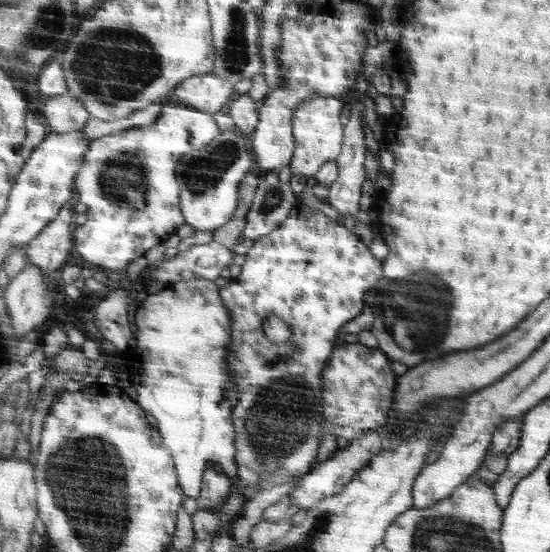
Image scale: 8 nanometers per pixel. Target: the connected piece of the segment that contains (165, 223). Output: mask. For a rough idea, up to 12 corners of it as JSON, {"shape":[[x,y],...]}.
{"shape":[[211,113],[92,141],[75,183],[76,250],[124,270],[187,223],[177,165]]}

